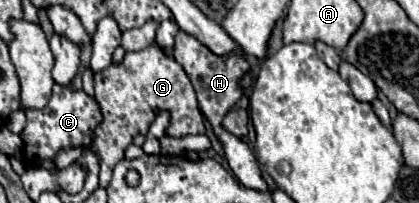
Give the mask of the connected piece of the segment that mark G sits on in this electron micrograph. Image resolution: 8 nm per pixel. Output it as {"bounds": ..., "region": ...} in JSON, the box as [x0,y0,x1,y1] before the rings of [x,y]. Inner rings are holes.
{"bounds":[92,44,206,186],"region":[[[152,44],[138,52],[126,52],[122,62],[118,64],[112,62],[108,68],[96,72],[94,90],[104,116],[102,124],[96,128],[96,138],[92,142],[94,150],[102,158],[100,186],[110,182],[114,166],[120,160],[124,160],[124,150],[132,144],[134,136],[146,134],[160,112],[170,114],[170,126],[166,134],[172,138],[206,132],[202,112],[198,110],[194,88],[184,68],[174,58],[170,58],[158,44]]]}

